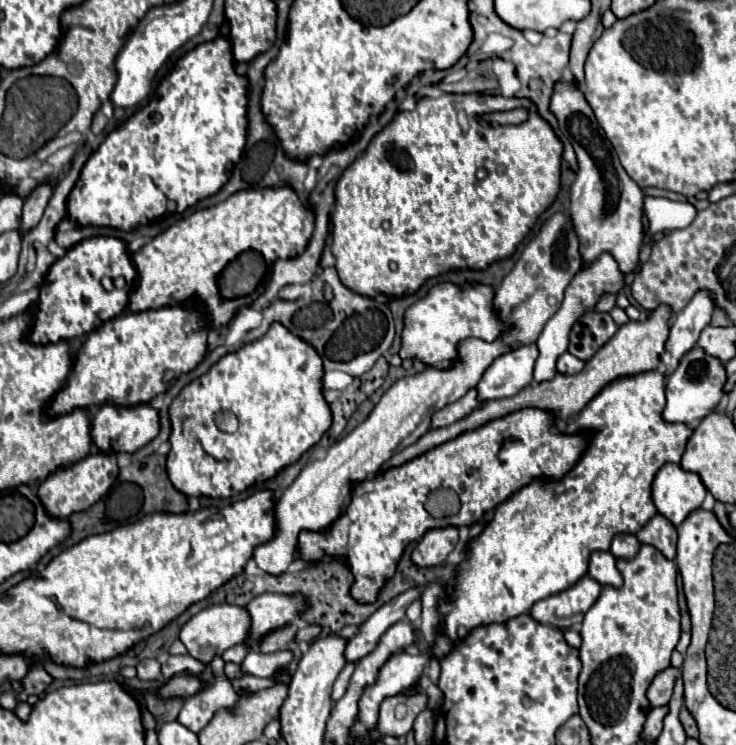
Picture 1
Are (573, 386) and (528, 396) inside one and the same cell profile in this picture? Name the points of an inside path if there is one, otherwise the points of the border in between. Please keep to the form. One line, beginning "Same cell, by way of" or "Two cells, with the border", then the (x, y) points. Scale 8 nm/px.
Same cell, by way of (561, 402)

